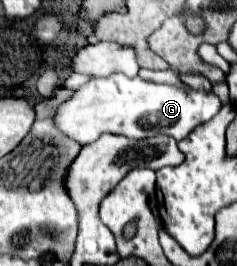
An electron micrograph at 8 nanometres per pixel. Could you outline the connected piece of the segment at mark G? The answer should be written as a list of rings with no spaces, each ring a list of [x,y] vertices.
[[[113,73],[107,79],[91,79],[79,87],[69,101],[59,105],[55,121],[65,135],[79,141],[81,145],[99,139],[103,133],[125,135],[131,139],[147,139],[165,133],[181,141],[195,127],[213,119],[221,107],[221,99],[213,91],[173,87],[145,81],[141,77],[131,79],[121,73]]]

